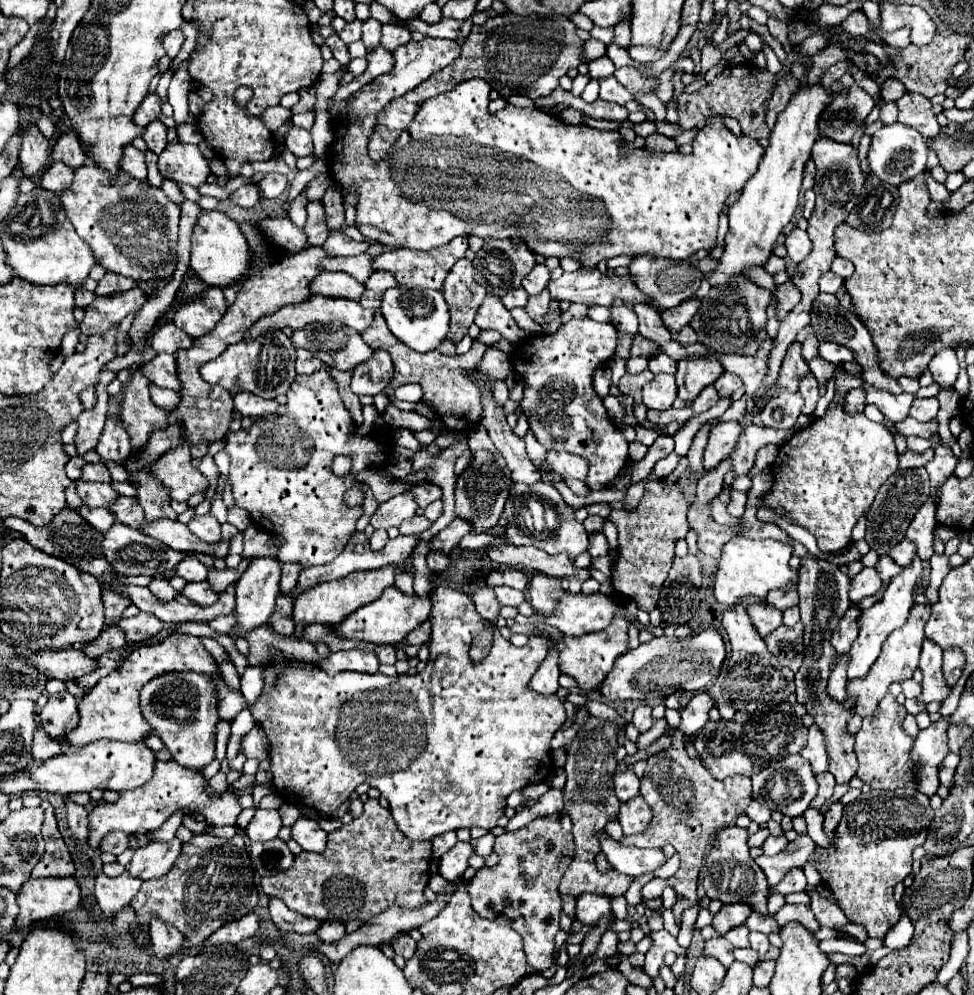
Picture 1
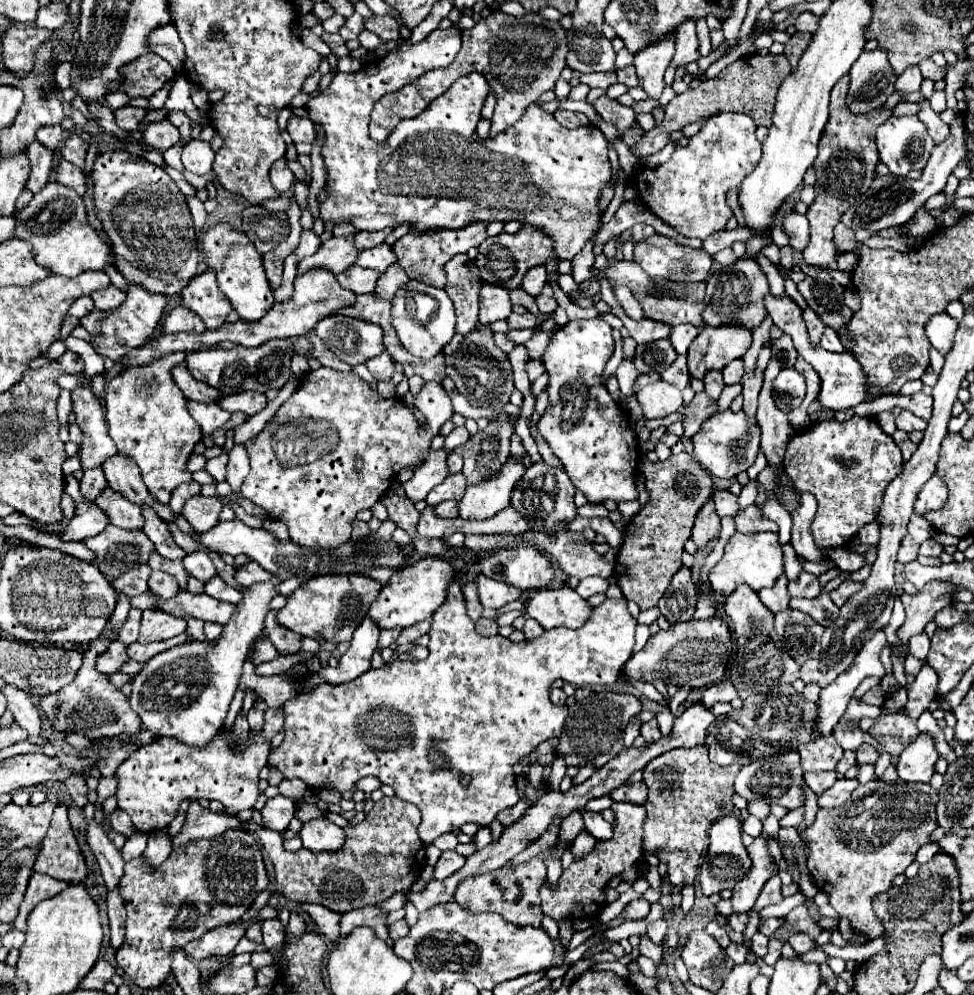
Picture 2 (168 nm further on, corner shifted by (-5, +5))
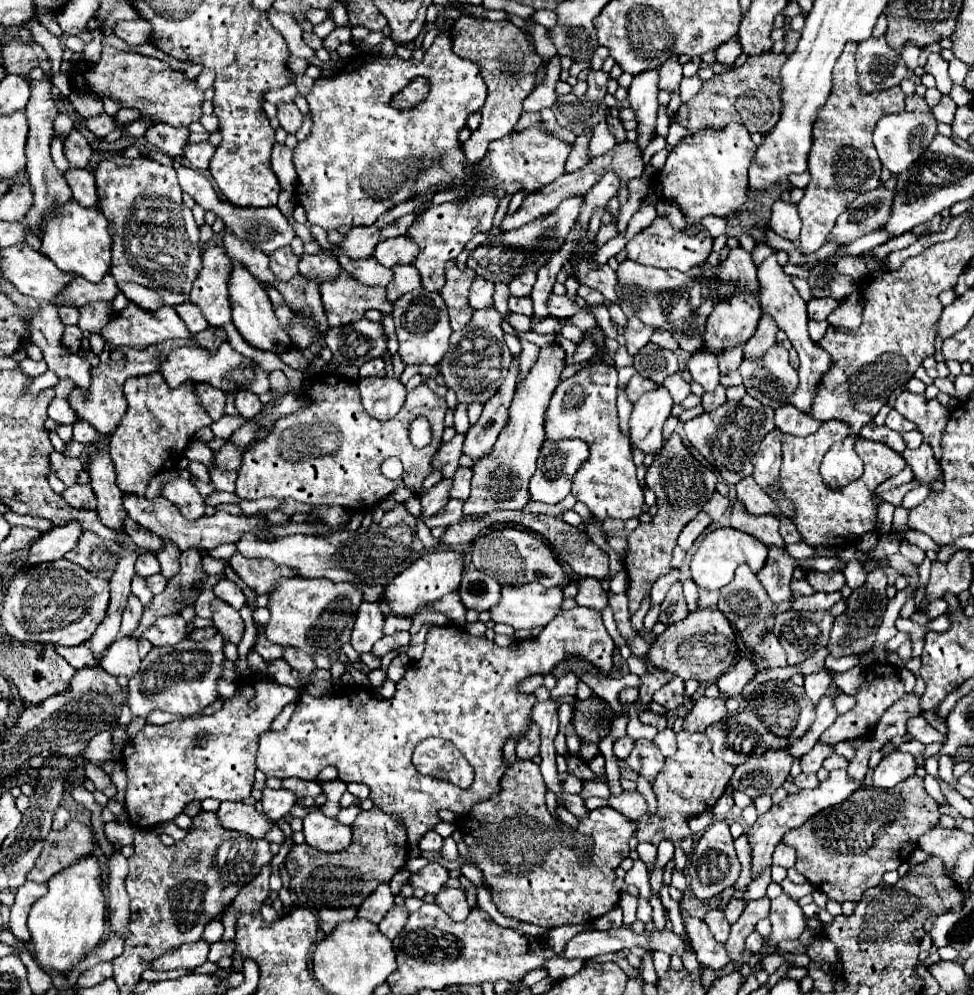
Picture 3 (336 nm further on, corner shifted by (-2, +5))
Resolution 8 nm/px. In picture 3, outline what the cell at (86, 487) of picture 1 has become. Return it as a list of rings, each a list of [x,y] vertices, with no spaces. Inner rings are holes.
[[[124,520],[124,532],[134,540],[136,546],[140,548],[148,548],[152,552],[156,552],[156,548],[160,548],[160,538],[152,532],[148,532],[144,526],[136,524],[134,520]]]

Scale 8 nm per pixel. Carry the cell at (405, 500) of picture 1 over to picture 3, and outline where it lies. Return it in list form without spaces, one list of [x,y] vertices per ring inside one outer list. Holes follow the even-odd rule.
[[[456,434],[450,442],[446,444],[440,444],[440,448],[434,452],[432,456],[432,472],[440,472],[442,478],[452,478],[454,470],[458,468],[458,458],[462,456],[462,442],[464,442],[464,436]]]

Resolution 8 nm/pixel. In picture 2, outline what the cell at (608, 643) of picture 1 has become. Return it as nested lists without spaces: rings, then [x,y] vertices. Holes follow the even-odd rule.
[[[453,582],[449,586],[449,594],[445,598],[445,602],[437,608],[437,612],[433,614],[433,621],[431,624],[431,630],[429,630],[429,656],[421,662],[403,662],[403,660],[395,660],[391,666],[383,666],[379,670],[369,670],[365,672],[363,676],[359,676],[359,680],[353,680],[353,682],[347,682],[347,684],[339,684],[339,686],[333,686],[333,684],[319,684],[315,686],[311,692],[305,692],[305,694],[297,694],[295,698],[287,700],[283,704],[283,710],[285,710],[285,738],[281,742],[281,746],[272,750],[268,756],[268,765],[274,767],[285,778],[301,778],[307,782],[307,786],[311,788],[319,788],[319,786],[325,786],[325,784],[331,784],[335,786],[339,792],[343,790],[351,790],[355,786],[357,780],[365,778],[367,774],[371,776],[377,776],[381,780],[381,784],[389,784],[393,790],[395,790],[395,796],[405,800],[405,802],[411,802],[415,804],[421,814],[423,814],[423,820],[419,824],[419,838],[423,840],[423,844],[431,844],[437,836],[445,834],[445,832],[453,832],[457,830],[461,824],[467,824],[467,822],[475,822],[479,826],[489,826],[497,812],[505,810],[505,808],[513,808],[517,802],[519,802],[519,794],[517,794],[517,784],[515,784],[515,774],[513,774],[513,764],[517,760],[521,760],[523,756],[529,756],[531,750],[535,750],[543,740],[549,740],[553,736],[559,736],[561,730],[563,730],[563,722],[565,722],[565,716],[567,716],[567,708],[565,706],[555,706],[551,704],[549,700],[549,690],[551,690],[551,684],[561,678],[561,680],[571,682],[575,687],[591,686],[591,684],[613,684],[619,680],[619,670],[623,668],[623,664],[629,660],[631,656],[631,650],[633,650],[633,644],[635,644],[635,626],[637,622],[631,618],[629,610],[627,610],[627,602],[617,602],[617,600],[605,600],[603,604],[595,606],[593,608],[593,614],[591,614],[591,620],[587,620],[587,624],[583,624],[581,628],[553,628],[553,630],[545,630],[539,638],[535,640],[523,640],[519,644],[511,642],[509,638],[503,638],[503,636],[479,636],[475,632],[475,626],[471,622],[471,618],[467,616],[467,610],[465,610],[465,602],[463,602],[463,592],[461,592],[461,586],[457,582]],[[435,748],[443,754],[447,754],[447,758],[451,760],[451,770],[435,770],[429,760],[427,760],[427,752]],[[459,774],[469,774],[471,776],[471,784],[467,788],[461,786],[459,782]]]

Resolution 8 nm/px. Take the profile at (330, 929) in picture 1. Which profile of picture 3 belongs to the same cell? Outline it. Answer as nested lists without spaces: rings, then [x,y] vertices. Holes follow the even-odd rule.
[[[384,884],[384,886],[376,888],[376,892],[372,892],[372,896],[368,896],[368,900],[364,900],[364,904],[356,912],[356,918],[366,918],[372,924],[378,924],[392,906],[394,906],[394,896],[392,896],[388,884]]]

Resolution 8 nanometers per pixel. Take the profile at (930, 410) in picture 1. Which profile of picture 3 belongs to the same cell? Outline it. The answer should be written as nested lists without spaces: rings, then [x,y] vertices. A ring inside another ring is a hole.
[[[902,390],[896,398],[896,406],[894,406],[904,418],[908,418],[910,422],[914,422],[918,426],[918,430],[922,432],[922,436],[930,442],[936,460],[942,456],[942,448],[940,448],[940,436],[946,428],[946,422],[950,420],[950,412],[934,398],[928,400],[924,394],[912,394]]]

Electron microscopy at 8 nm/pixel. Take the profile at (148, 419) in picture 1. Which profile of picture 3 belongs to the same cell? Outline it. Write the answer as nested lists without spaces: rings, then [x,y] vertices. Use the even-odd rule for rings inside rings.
[[[160,372],[128,378],[124,384],[124,398],[128,410],[116,432],[110,434],[110,454],[118,472],[118,486],[122,492],[144,496],[152,476],[172,470],[182,458],[184,448],[194,440],[196,432],[212,424],[212,418],[200,408],[192,386],[170,388]]]

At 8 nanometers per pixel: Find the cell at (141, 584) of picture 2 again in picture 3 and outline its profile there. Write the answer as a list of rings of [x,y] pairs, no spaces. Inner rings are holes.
[[[142,554],[142,556],[138,556],[138,560],[136,560],[136,574],[138,576],[148,578],[148,576],[152,576],[156,572],[160,572],[160,564],[158,564],[158,560],[156,560],[154,554]]]

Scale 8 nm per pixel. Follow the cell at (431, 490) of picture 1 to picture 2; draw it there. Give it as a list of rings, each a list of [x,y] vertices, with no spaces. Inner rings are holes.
[[[463,472],[449,474],[433,492],[429,492],[425,502],[429,506],[435,506],[435,504],[445,502],[445,500],[461,500],[463,492],[465,492],[465,476],[463,476]]]

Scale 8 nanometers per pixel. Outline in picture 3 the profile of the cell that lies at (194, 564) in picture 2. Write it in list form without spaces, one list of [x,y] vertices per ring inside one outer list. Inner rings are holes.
[[[208,554],[202,558],[202,568],[204,568],[206,576],[212,576],[212,574],[222,574],[224,566],[226,566],[226,560],[212,558],[212,556],[208,556]]]

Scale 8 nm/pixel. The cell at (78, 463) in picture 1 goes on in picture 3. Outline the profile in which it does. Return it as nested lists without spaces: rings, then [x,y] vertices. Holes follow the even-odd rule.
[[[52,452],[52,468],[56,472],[56,476],[66,484],[66,486],[72,486],[76,482],[76,476],[78,472],[82,470],[82,462],[80,458],[68,458],[60,452]]]

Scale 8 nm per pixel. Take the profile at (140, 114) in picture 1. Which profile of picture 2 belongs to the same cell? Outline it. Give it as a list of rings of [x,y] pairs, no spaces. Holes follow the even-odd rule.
[[[123,106],[123,108],[117,108],[115,112],[115,124],[123,130],[137,130],[141,120],[145,118],[147,110],[143,108],[133,108],[133,106]]]

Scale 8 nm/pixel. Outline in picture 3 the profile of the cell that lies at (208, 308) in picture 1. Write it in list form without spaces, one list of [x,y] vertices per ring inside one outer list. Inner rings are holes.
[[[212,246],[202,254],[202,272],[190,292],[190,302],[196,304],[212,328],[230,322],[228,276],[232,260],[220,246]]]

